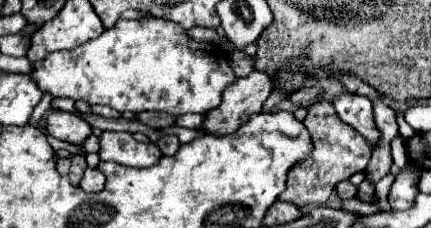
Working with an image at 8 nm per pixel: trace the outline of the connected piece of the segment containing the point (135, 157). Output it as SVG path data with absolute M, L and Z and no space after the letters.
M101 132L99 138L101 162L117 162L123 166L147 168L159 162L161 150L157 144L137 142L129 132Z

